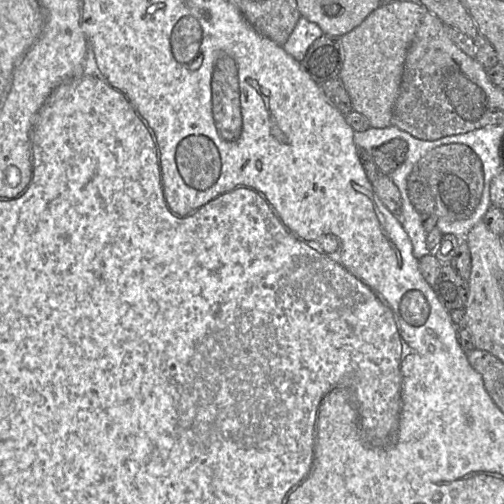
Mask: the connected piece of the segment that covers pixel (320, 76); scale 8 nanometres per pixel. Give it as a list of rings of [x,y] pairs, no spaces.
[[[323,34],[308,48],[300,62],[310,78],[318,85],[340,78],[343,65],[342,36]]]

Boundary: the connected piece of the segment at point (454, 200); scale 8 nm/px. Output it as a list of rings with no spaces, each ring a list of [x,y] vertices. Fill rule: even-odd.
[[[444,144],[430,150],[413,166],[408,176],[407,190],[411,203],[420,214],[434,214],[438,219],[466,220],[481,202],[485,178],[480,157],[468,146]]]

